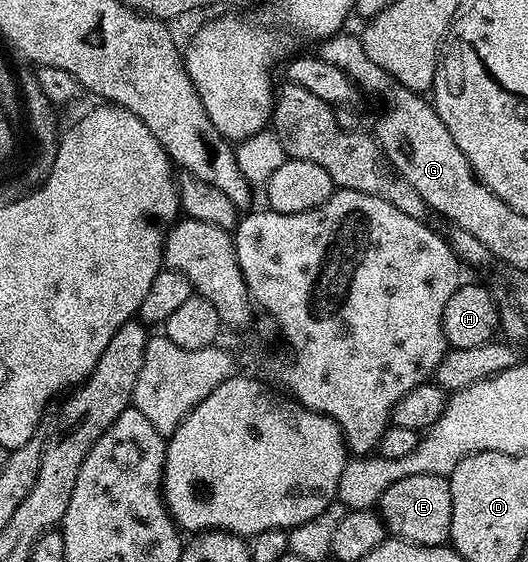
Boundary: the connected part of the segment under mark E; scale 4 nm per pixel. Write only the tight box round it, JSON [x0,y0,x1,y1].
[380,474,452,546]

